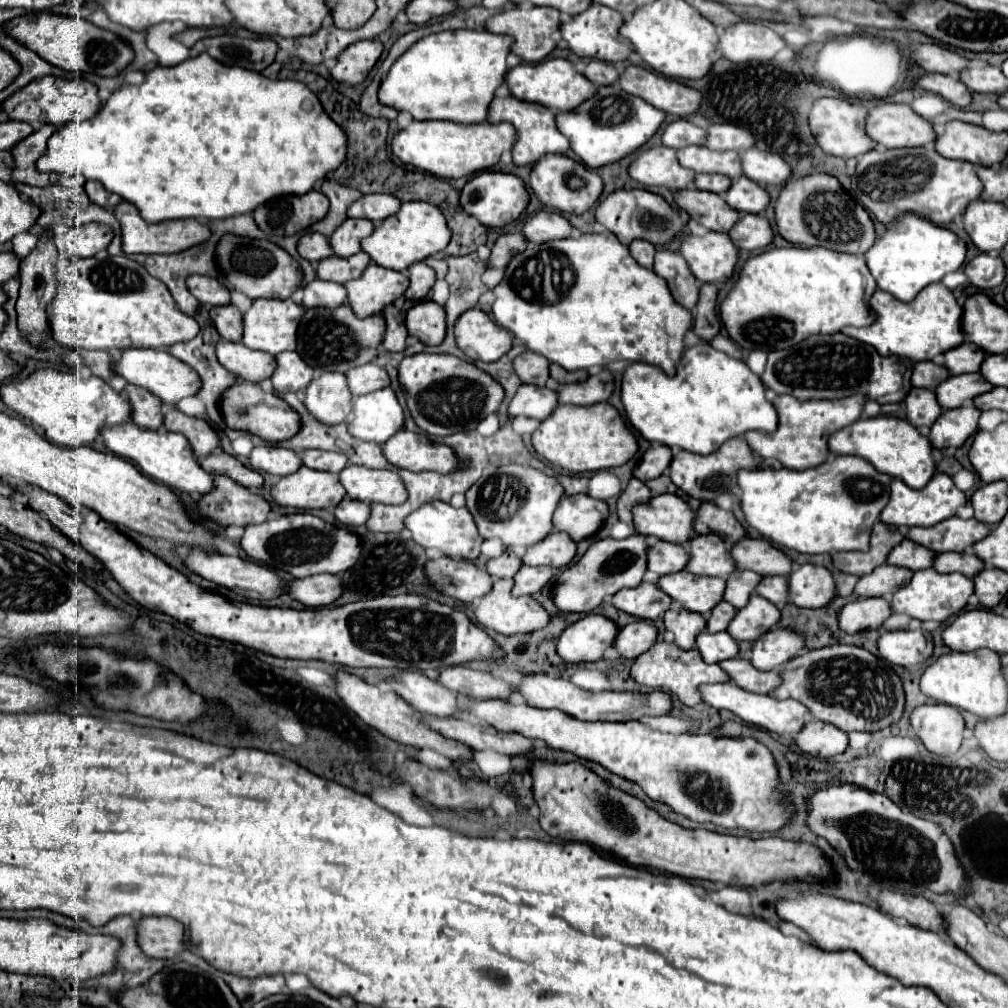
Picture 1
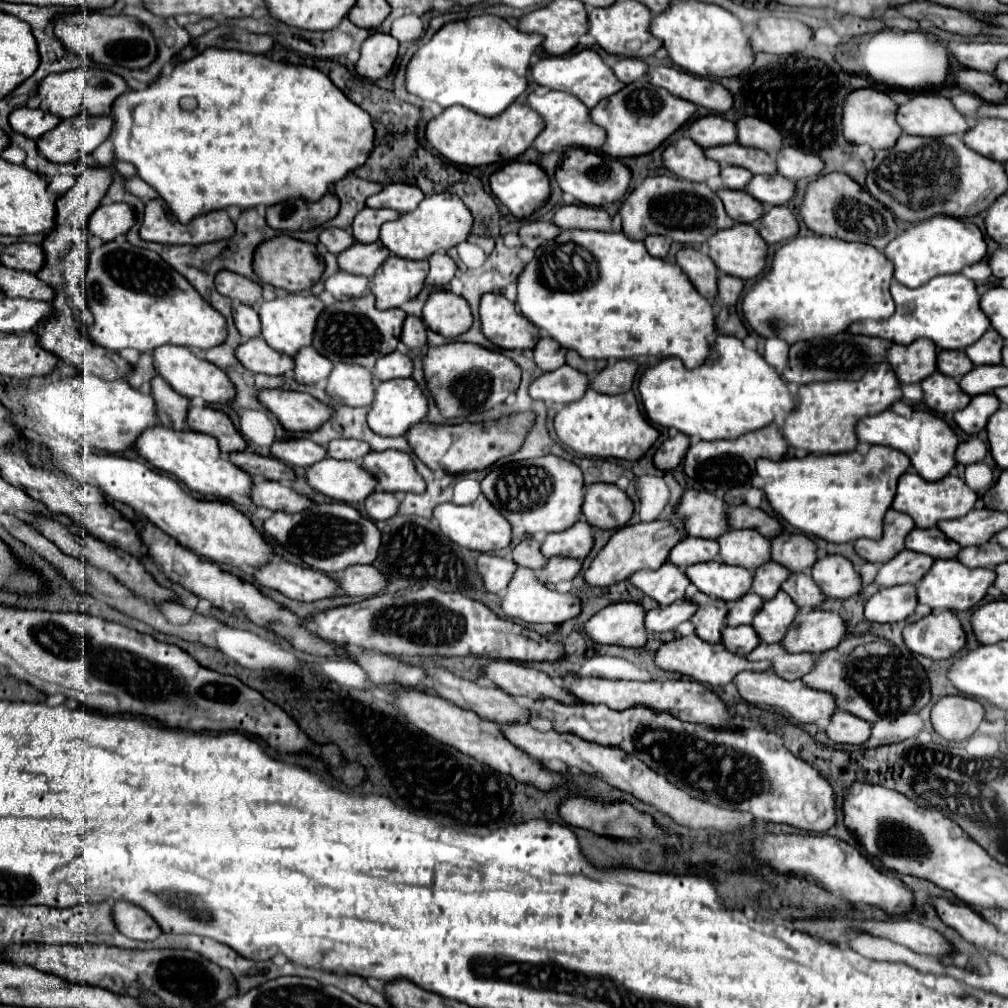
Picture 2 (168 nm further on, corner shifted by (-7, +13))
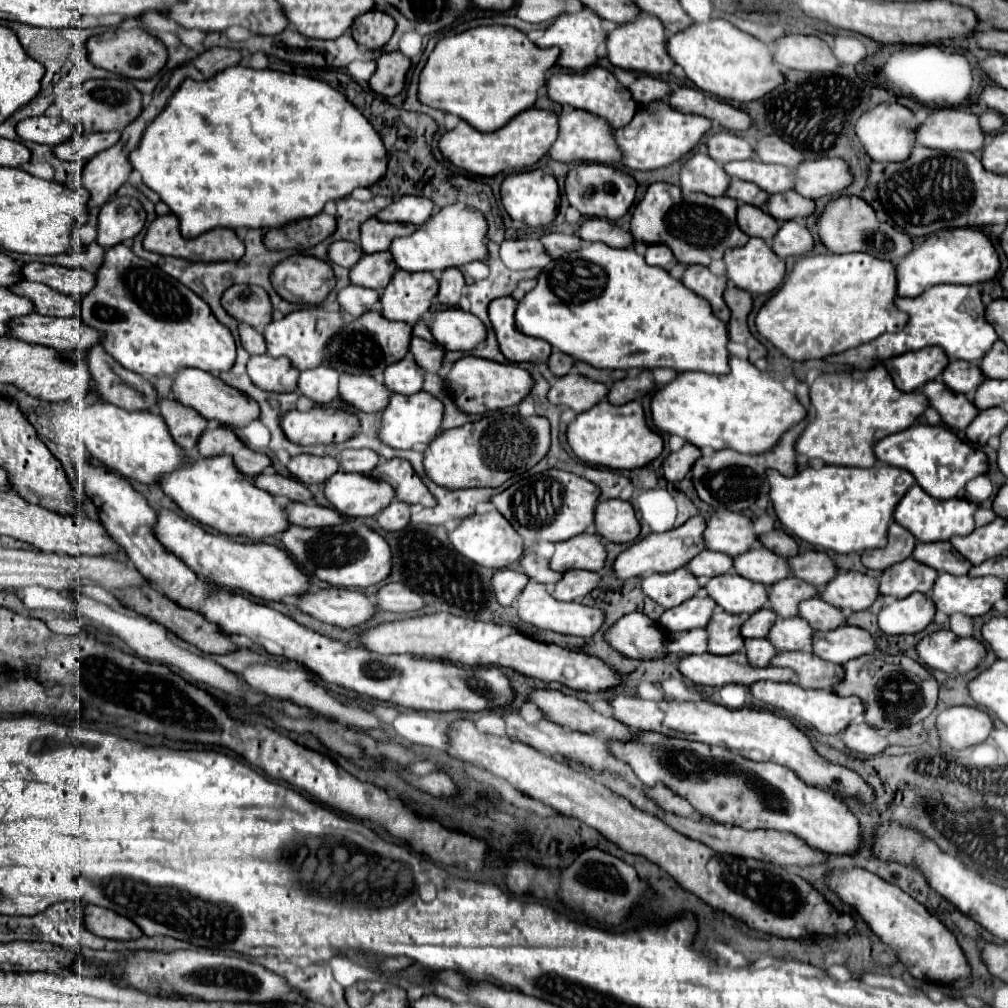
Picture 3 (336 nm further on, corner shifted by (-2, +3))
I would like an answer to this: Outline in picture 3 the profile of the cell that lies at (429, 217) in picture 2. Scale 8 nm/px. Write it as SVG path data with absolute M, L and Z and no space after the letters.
M452 204L434 212L430 222L418 226L418 230L412 236L394 240L390 252L396 264L406 272L422 272L422 270L442 272L452 266L458 268L474 260L486 260L488 258L486 232L488 222L478 210L464 204Z

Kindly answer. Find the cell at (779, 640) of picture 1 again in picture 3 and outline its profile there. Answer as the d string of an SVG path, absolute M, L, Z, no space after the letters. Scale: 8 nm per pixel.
M842 626L838 630L822 632L816 636L812 652L832 664L846 664L858 656L876 650L876 638L858 626Z

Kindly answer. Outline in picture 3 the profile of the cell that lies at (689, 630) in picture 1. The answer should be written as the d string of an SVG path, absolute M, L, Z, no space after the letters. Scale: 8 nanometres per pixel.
M716 608L714 618L706 626L710 640L708 652L718 656L728 656L744 650L744 638L740 626L748 620L748 614L726 614L722 608Z

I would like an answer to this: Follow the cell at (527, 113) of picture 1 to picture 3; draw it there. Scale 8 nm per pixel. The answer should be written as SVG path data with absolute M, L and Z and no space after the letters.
M564 110L560 114L560 136L548 152L558 162L598 162L614 164L622 160L622 152L612 136L612 126L586 110Z

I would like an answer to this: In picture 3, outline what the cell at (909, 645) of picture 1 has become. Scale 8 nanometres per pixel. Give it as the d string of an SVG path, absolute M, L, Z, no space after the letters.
M938 630L918 644L918 656L930 668L946 674L966 674L986 656L986 646L976 638L960 638L950 630Z

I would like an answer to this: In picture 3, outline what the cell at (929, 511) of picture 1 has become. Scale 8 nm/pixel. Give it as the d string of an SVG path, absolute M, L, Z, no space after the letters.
M912 486L906 496L900 500L894 512L894 522L904 526L914 534L918 542L938 542L938 540L950 540L952 536L968 536L976 524L974 524L974 512L976 504L964 498L952 498L952 500L934 500L930 498L920 486Z

